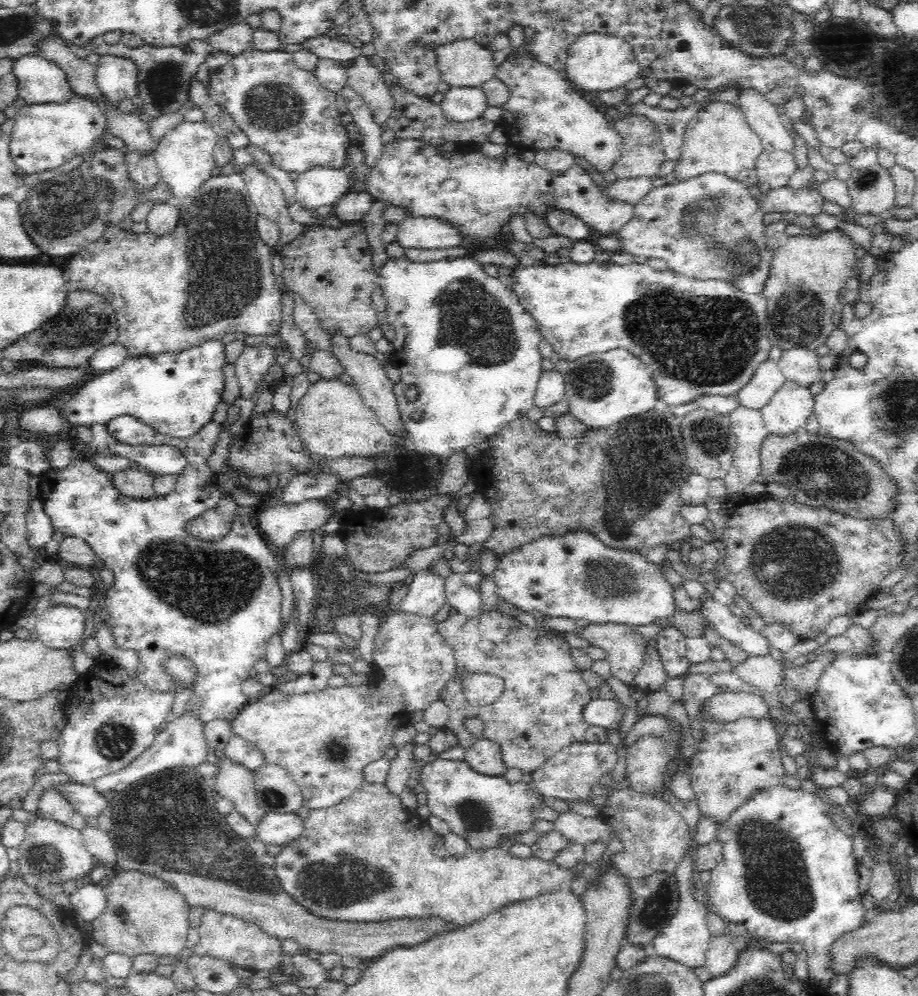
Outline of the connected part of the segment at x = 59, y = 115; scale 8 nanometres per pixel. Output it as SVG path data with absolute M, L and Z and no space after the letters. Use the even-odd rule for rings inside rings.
M80 97L64 104L21 105L14 120L16 123L13 126L9 144L11 157L25 174L38 174L38 172L52 170L70 161L74 156L86 152L88 156L91 156L94 150L99 147L95 140L100 136L108 135L108 128L102 112L96 105L92 105L90 101Z

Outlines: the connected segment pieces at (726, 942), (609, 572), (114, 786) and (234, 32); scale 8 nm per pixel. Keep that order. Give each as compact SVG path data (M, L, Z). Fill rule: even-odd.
M731 934L724 937L711 937L711 943L706 951L705 968L712 979L724 976L733 966L736 966L739 950L731 943Z
M583 527L566 530L564 534L534 535L533 538L525 539L499 555L497 567L493 572L496 595L520 610L538 610L545 616L565 618L569 621L586 620L593 625L662 626L663 629L657 635L656 649L666 674L668 678L684 678L690 670L691 662L685 655L687 636L675 622L680 610L674 599L676 588L668 582L666 574L662 572L662 565L648 562L647 558L646 552L635 547L608 546Z
M178 717L166 725L166 728L155 735L152 746L149 746L130 766L122 769L116 774L110 774L98 778L92 785L109 799L112 799L118 792L124 790L126 786L155 774L156 771L181 768L182 766L198 766L205 762L206 743L202 735L203 724L196 721L196 717Z
M237 22L209 36L206 40L214 50L229 52L236 56L252 48L254 31L255 29L252 29L246 22Z

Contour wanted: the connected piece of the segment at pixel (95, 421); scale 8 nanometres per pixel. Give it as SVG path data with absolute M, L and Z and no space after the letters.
M213 339L176 352L127 355L116 369L104 373L93 372L88 378L60 390L58 413L62 420L72 426L76 424L90 428L90 446L94 452L120 456L132 462L138 460L142 464L142 448L132 448L115 440L108 433L108 422L117 416L135 416L156 432L177 441L194 438L208 422L217 419L215 412L227 382L224 377L224 366L227 366L224 353L224 342Z

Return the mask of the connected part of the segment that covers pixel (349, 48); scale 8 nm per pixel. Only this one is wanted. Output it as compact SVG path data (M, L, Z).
M326 35L305 42L303 48L307 51L312 51L320 59L339 62L347 69L354 65L360 57L364 57L361 48L356 48L350 43L338 41L335 38L331 39Z

